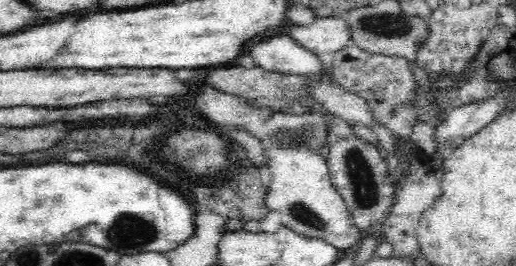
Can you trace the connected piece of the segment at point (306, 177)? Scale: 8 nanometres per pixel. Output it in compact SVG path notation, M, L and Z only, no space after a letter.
M267 145L267 167L273 173L273 183L269 187L269 193L265 197L265 205L271 211L281 213L281 223L291 231L305 236L307 239L324 239L337 249L347 249L361 241L361 229L353 223L352 216L344 199L337 193L336 188L330 182L326 161L321 158L319 152L303 153L295 145Z

